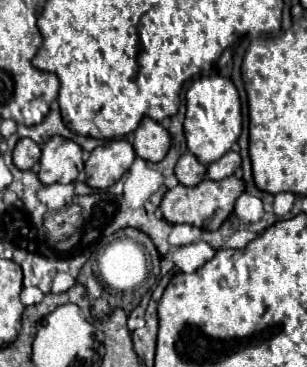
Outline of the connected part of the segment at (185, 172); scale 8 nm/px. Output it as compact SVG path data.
M184 153L176 163L176 179L182 185L194 187L206 177L206 165L202 165L192 153Z

